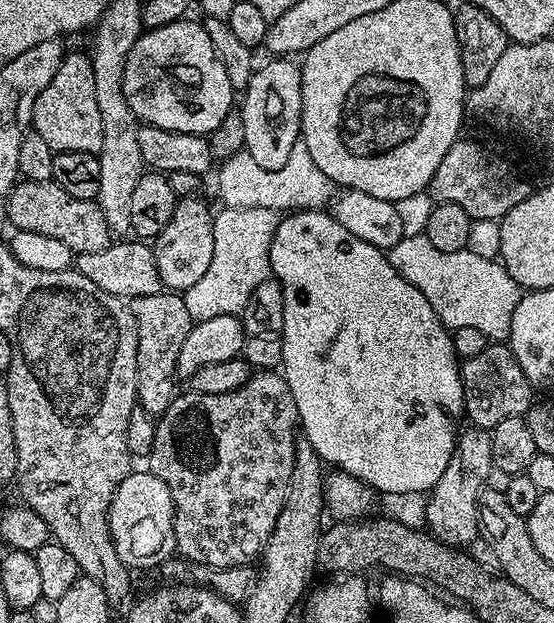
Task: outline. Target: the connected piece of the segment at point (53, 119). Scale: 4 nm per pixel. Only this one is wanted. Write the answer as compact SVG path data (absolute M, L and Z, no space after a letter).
M65 53L54 80L42 88L34 100L31 129L54 152L86 152L99 155L102 148L102 115L98 113L98 99L94 96L94 68L91 57L85 54Z

